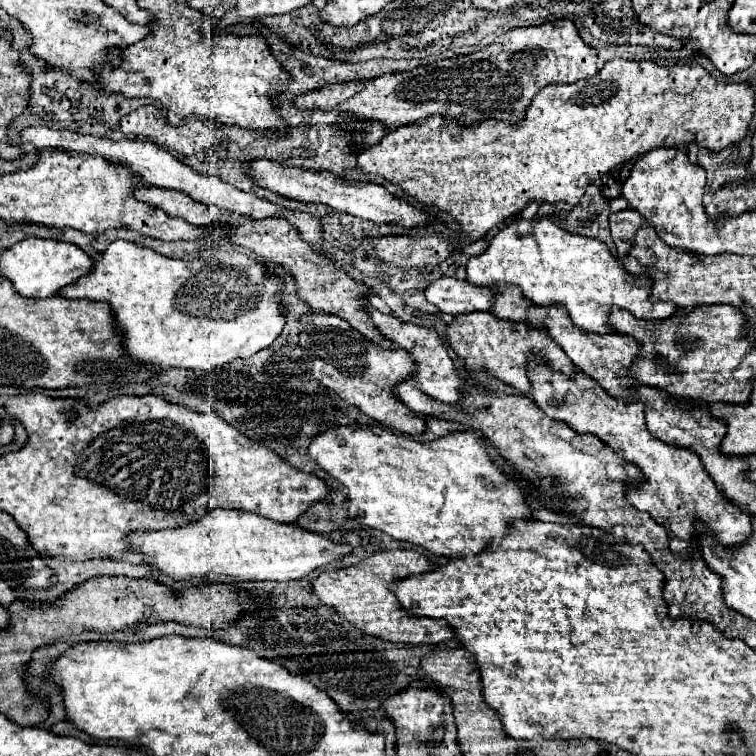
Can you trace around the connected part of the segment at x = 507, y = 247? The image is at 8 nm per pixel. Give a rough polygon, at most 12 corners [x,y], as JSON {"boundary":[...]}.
{"boundary":[[549,219],[503,227],[467,281],[561,303],[577,327],[615,333],[613,307],[657,321],[651,275]]}

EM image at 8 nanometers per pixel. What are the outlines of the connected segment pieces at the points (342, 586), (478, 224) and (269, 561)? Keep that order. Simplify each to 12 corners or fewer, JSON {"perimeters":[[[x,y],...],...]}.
{"perimeters":[[[381,551],[323,571],[319,599],[361,631],[399,643],[453,639],[443,619],[405,613],[389,589],[433,571],[417,551]],[[611,59],[521,123],[431,115],[359,169],[481,239],[657,147],[721,151],[753,89]],[[213,509],[127,541],[175,581],[293,581],[353,551]]]}

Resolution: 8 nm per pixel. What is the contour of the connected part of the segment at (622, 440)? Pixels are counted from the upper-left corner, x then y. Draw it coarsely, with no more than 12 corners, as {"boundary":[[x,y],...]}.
{"boundary":[[527,361],[531,399],[645,475],[627,497],[693,551],[701,519],[723,545],[751,537],[693,451],[655,439],[645,405],[575,369]]}

